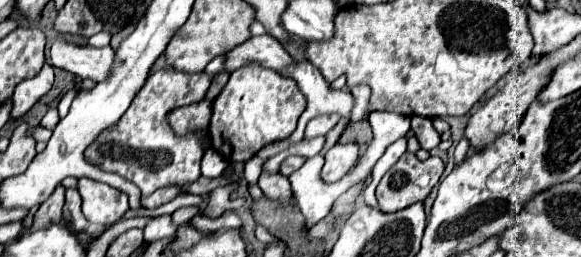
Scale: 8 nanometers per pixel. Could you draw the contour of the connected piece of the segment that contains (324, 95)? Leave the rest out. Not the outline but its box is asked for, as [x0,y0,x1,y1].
[257,61,352,160]

